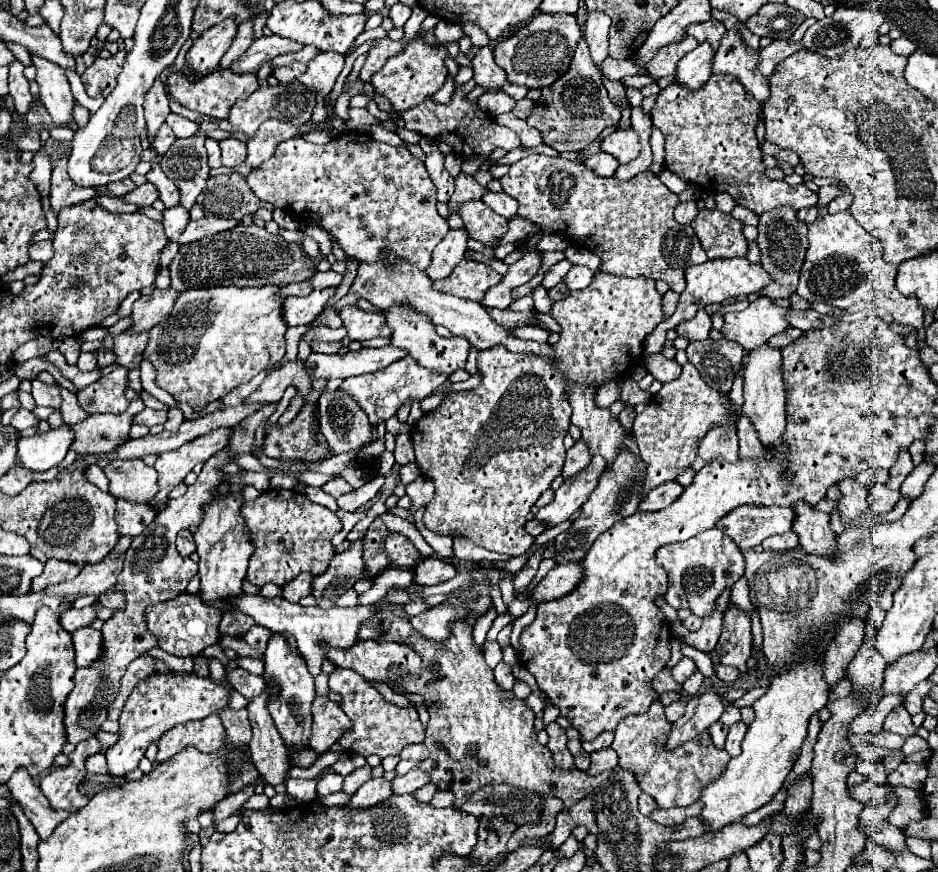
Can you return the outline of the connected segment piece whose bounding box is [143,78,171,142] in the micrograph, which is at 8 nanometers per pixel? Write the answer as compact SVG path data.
M157 78L153 86L147 90L143 108L145 108L145 120L147 120L147 136L149 136L149 142L153 142L153 134L157 134L157 126L163 126L165 118L171 114L169 100L165 96L165 84L161 82L161 78Z

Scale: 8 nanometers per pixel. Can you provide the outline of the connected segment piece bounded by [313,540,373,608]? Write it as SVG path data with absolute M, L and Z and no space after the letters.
M355 540L351 542L351 546L343 552L343 554L337 554L331 562L329 562L329 568L325 570L325 574L321 574L321 578L315 578L313 580L313 598L317 600L317 606L321 608L329 608L329 606L335 606L337 598L341 594L345 594L349 588L353 588L353 584L357 580L373 580L365 574L365 560L363 560L363 540Z

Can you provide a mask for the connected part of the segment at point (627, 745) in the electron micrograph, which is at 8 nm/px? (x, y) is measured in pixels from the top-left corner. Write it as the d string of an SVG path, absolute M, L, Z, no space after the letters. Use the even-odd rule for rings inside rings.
M655 700L647 712L623 718L615 728L615 740L611 744L611 748L619 754L619 766L633 772L639 788L649 794L659 808L689 806L697 802L703 786L707 786L713 778L719 778L729 762L729 754L713 746L709 732L701 734L693 742L685 742L677 750L665 750L669 730L671 724L665 720L663 704Z

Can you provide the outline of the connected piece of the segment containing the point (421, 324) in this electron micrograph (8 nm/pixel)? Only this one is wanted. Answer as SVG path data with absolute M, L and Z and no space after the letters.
M395 304L395 306L387 308L387 314L385 316L387 316L389 328L393 330L391 344L397 346L397 348L409 350L409 356L413 356L421 366L431 368L431 370L441 370L443 374L453 374L455 370L465 368L467 356L469 356L469 350L471 350L469 340L465 340L465 338L443 338L443 336L439 336L435 332L435 326L429 320L429 316L419 314L409 304Z

